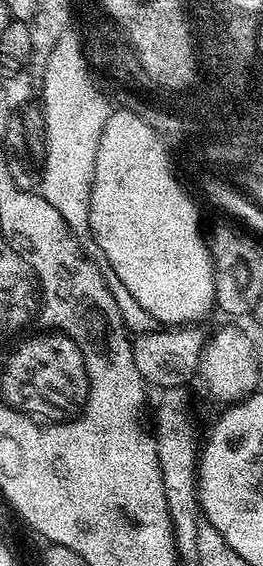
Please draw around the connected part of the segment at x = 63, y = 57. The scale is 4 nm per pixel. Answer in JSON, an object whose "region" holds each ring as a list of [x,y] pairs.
{"region":[[[66,37],[60,44],[55,44],[51,56],[47,56],[45,66],[49,72],[45,94],[48,99],[49,137],[43,145],[45,167],[41,173],[39,193],[45,197],[47,204],[51,204],[51,208],[55,208],[55,212],[59,212],[59,216],[63,216],[67,228],[76,236],[84,257],[101,269],[107,288],[111,288],[111,296],[115,296],[115,304],[119,304],[125,329],[130,332],[156,330],[159,324],[155,316],[151,316],[151,312],[143,309],[139,300],[123,288],[123,280],[115,276],[111,264],[107,264],[107,256],[103,256],[99,244],[95,244],[89,232],[89,201],[95,180],[95,160],[99,152],[99,136],[103,136],[107,120],[105,103],[93,93],[93,87],[85,79],[80,58],[74,37]]]}

